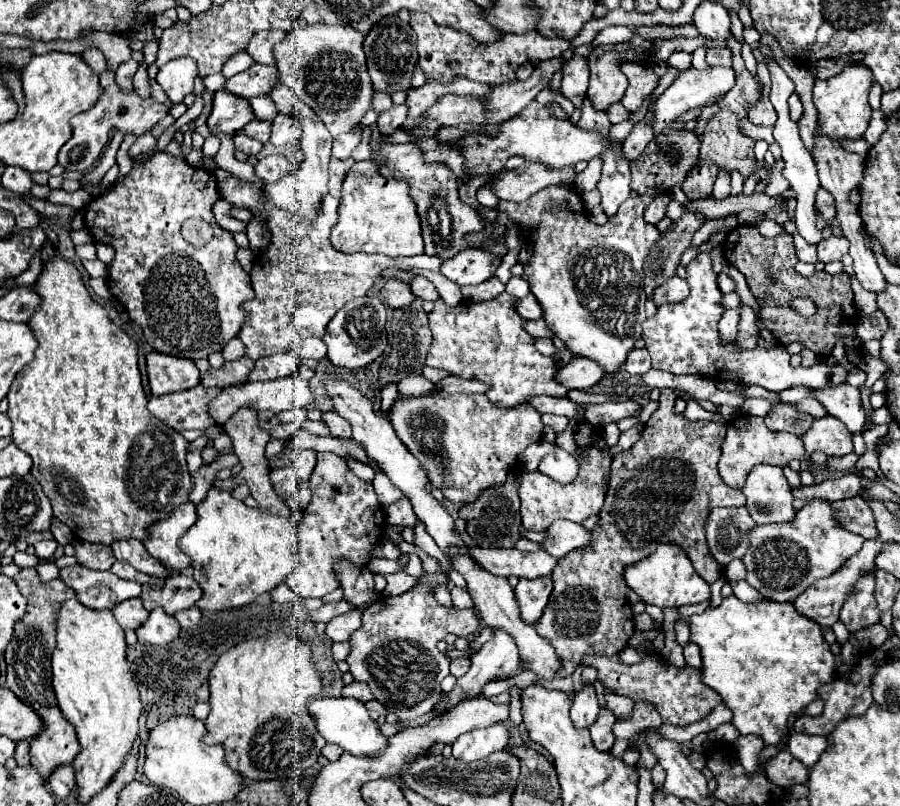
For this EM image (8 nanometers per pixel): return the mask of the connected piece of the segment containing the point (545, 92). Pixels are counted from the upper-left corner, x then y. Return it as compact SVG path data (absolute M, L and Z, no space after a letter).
M550 86L543 89L535 98L535 100L543 105L555 103L566 110L567 119L571 117L573 110L575 109L573 103L565 98L559 91L553 91Z

